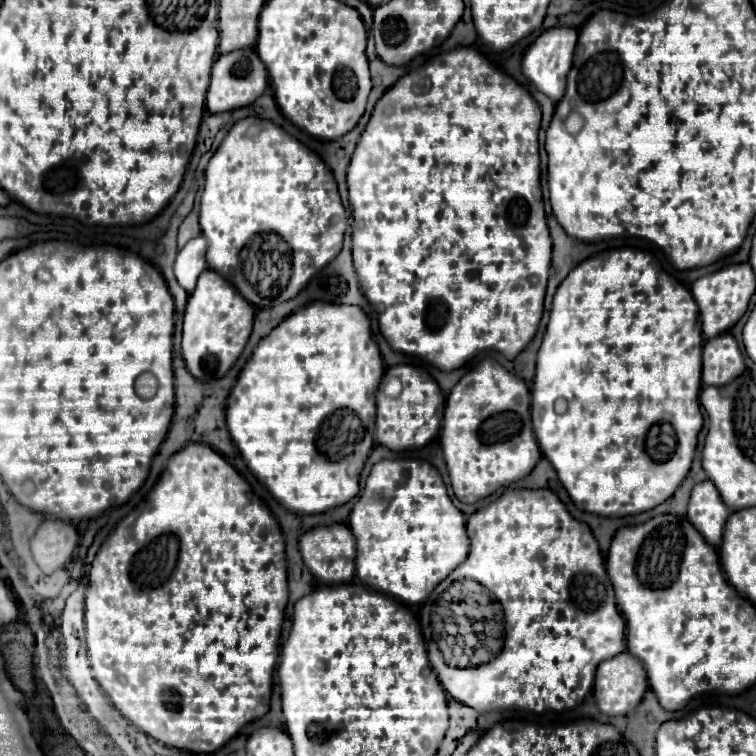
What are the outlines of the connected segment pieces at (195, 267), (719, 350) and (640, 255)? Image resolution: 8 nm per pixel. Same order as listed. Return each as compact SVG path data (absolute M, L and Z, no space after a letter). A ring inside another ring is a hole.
M197 236L185 244L183 250L179 250L177 260L175 260L175 276L177 282L191 292L197 284L199 274L207 268L205 264L205 252L207 252L207 242L203 236Z
M725 332L705 342L703 348L703 384L725 386L745 370L737 340Z
M629 248L623 250L611 250L599 256L591 256L583 260L575 270L569 272L569 276L559 284L555 298L553 298L553 310L547 324L547 332L543 336L543 344L537 354L537 374L533 382L533 402L531 402L531 418L533 418L533 430L539 442L541 452L549 458L549 462L555 466L559 480L567 488L569 496L573 498L575 506L579 510L599 514L599 516L633 516L647 510L653 510L661 502L673 496L673 492L679 488L683 478L687 476L695 448L697 448L697 436L703 428L703 414L699 406L699 390L701 390L701 348L703 348L703 334L701 334L701 322L699 322L699 308L691 296L691 292L679 284L675 278L671 278L649 254L645 252L633 252ZM557 398L565 398L569 402L569 410L565 414L555 414L553 404ZM657 422L669 422L677 434L677 448L671 460L667 462L653 462L649 454L645 452L645 436L649 428Z

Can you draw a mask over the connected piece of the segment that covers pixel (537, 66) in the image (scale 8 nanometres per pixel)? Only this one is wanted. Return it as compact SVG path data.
M555 26L545 30L527 50L523 58L523 74L541 90L545 96L549 96L553 102L559 102L565 94L565 84L567 84L567 74L571 70L573 62L573 52L577 44L577 28L569 26Z

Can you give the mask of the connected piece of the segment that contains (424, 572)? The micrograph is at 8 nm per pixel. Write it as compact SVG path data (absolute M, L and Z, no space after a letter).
M399 458L381 460L371 468L365 490L349 514L349 528L357 540L357 576L363 584L377 592L385 592L409 604L419 604L429 598L433 588L449 576L469 554L469 538L465 516L453 506L447 496L443 478L429 462Z

